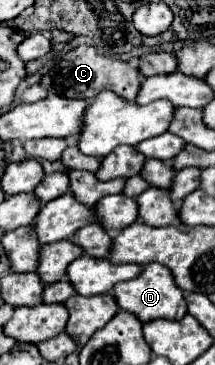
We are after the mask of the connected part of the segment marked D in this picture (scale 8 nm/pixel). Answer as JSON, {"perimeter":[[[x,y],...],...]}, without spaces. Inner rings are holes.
{"perimeter":[[[148,264],[144,266],[144,272],[128,282],[120,282],[112,288],[112,294],[116,294],[116,300],[120,304],[120,310],[134,312],[142,322],[150,322],[156,318],[170,318],[170,320],[182,320],[188,314],[184,290],[180,290],[174,284],[174,276],[170,268],[164,264]]]}

